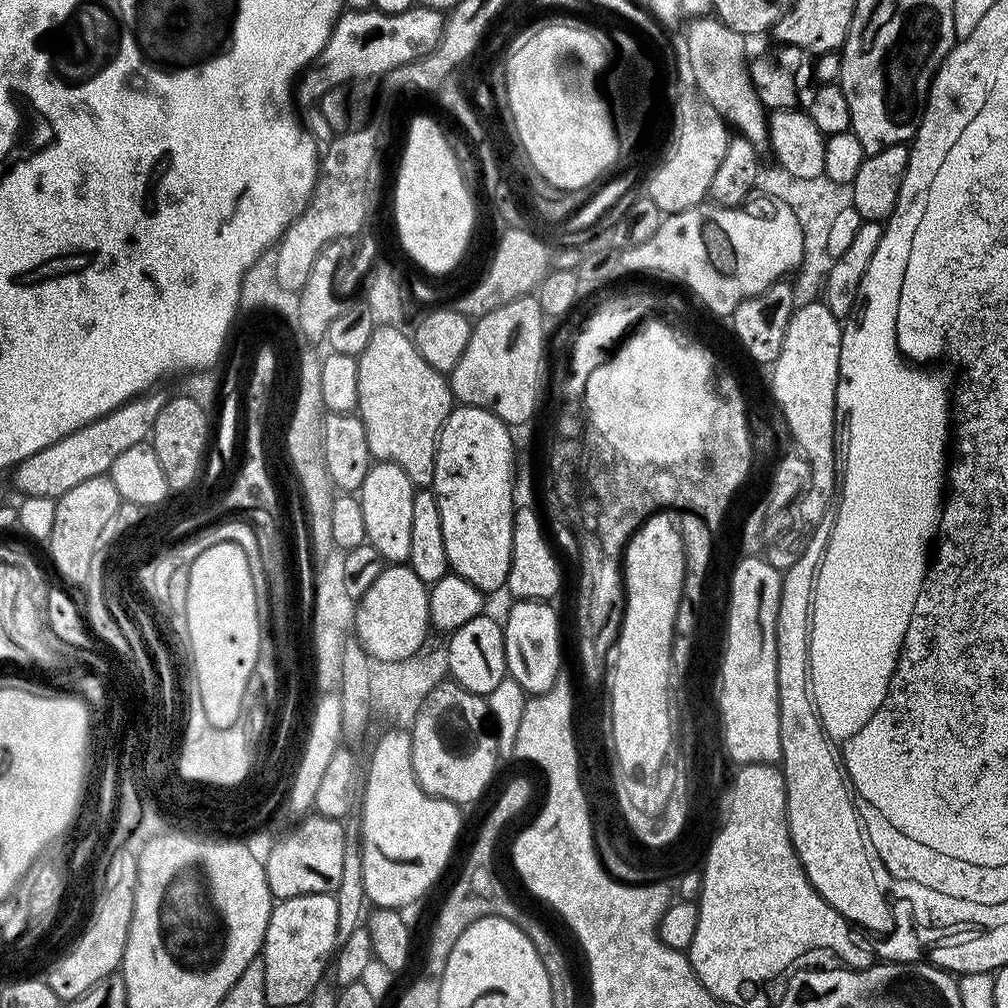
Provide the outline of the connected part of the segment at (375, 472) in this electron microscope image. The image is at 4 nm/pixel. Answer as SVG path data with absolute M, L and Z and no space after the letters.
M387 462L373 463L358 490L362 518L366 521L367 543L372 544L388 564L405 563L410 554L410 530L417 491L402 466Z

